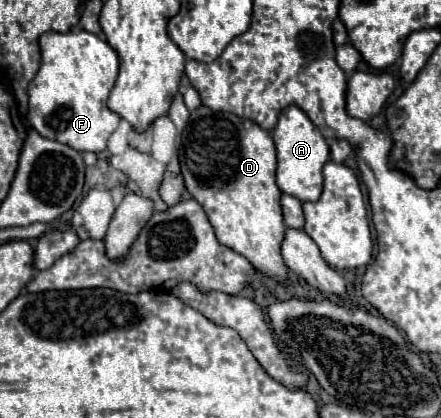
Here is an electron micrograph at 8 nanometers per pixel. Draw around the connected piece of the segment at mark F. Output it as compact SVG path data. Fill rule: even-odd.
M86 30L42 34L40 70L28 86L28 120L44 138L68 144L78 152L102 152L120 116L106 106L108 92L118 76L118 54L110 44Z

